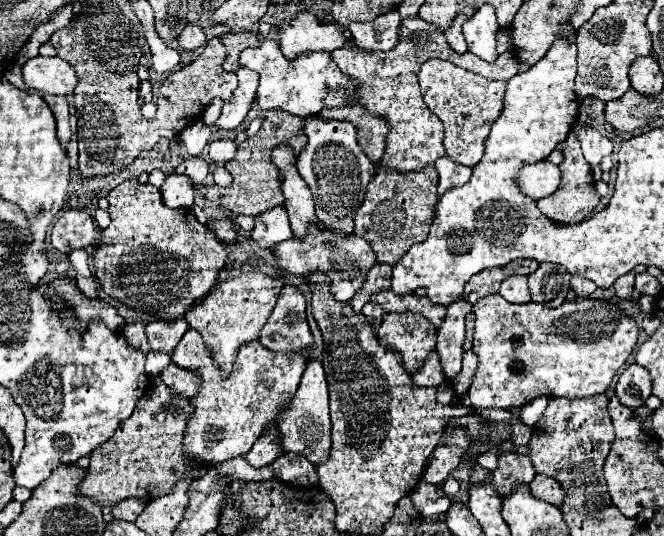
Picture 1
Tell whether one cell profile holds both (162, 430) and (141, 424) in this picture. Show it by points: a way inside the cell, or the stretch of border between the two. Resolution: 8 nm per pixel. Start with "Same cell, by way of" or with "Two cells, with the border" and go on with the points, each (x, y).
Same cell, by way of (151, 424)

